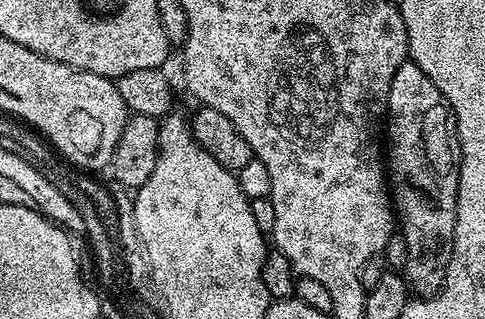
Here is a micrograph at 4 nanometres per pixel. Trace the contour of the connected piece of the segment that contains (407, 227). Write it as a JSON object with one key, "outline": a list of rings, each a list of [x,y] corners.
{"outline":[[[409,60],[400,64],[400,68],[396,68],[396,76],[392,76],[392,88],[388,92],[384,115],[384,154],[388,159],[388,193],[396,215],[396,226],[404,244],[408,244],[408,261],[404,271],[407,287],[418,298],[435,297],[443,289],[448,264],[454,255],[458,173],[462,153],[458,143],[458,121],[445,96],[436,84],[432,84],[432,80],[428,80],[426,73]]]}

